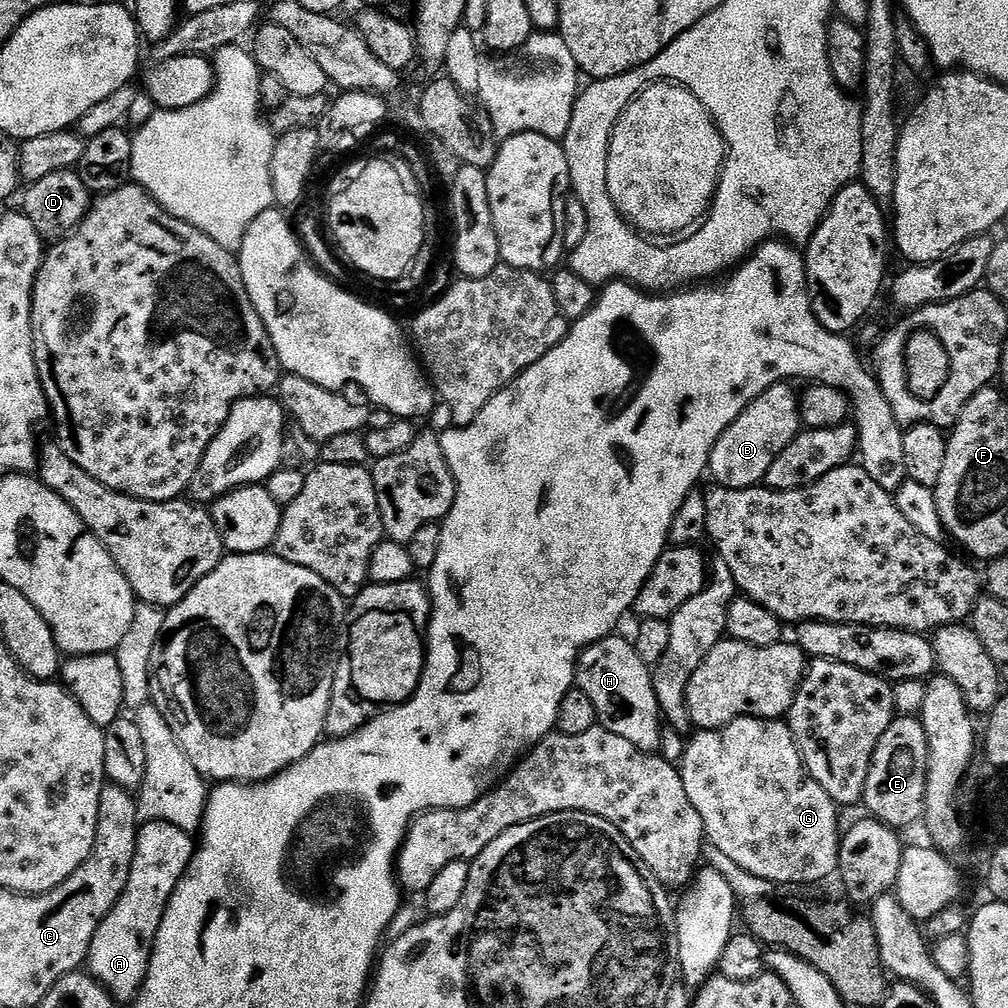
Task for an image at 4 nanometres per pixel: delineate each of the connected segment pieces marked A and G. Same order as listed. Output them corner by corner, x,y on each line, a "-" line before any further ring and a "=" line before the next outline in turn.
170,822
141,823
128,885
118,902
114,902
110,914
102,918
90,942
86,961
87,971
108,991
117,1005
131,1005
139,996
150,966
158,926
173,890
189,868
195,849
193,835
=
747,716
724,728
697,731
692,738
687,741
684,759
678,767
686,786
686,798
690,798
694,810
698,810
711,847
722,850
726,858
738,862
738,866
754,874
754,878
762,878
773,886
816,884
827,876
837,875
842,835
842,823
836,817
838,806
830,794
814,782
804,765
800,747
783,719
759,720

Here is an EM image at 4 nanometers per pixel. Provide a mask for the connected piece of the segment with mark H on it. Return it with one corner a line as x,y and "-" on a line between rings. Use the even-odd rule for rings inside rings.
613,634
584,649
576,662
575,687
580,688
582,694
590,698
590,702
594,702
599,727
610,730
610,734
622,734
622,738
626,738
626,742
634,742
638,750
659,753
665,729
662,727
658,698
654,694
652,668
646,662
642,662
642,658
638,658
638,650
631,639
623,640
620,634

